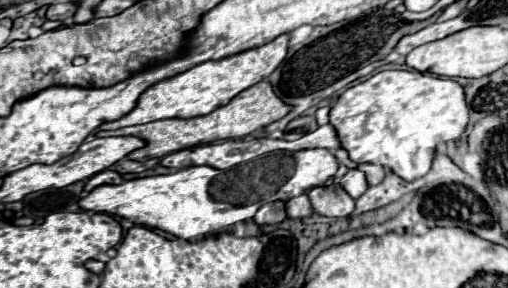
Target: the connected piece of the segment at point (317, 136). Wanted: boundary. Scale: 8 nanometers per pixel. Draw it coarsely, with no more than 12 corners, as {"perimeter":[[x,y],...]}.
{"perimeter":[[323,125],[299,141],[289,141],[289,151],[337,151],[339,139],[331,125]]}

